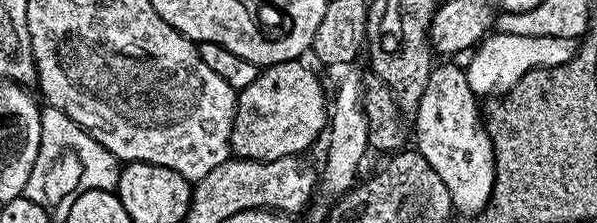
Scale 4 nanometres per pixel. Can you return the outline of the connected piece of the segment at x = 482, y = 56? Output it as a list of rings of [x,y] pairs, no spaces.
[[[504,32],[491,34],[474,49],[472,58],[465,64],[467,81],[476,97],[491,96],[494,92],[506,94],[512,86],[534,68],[556,68],[569,62],[579,53],[580,41],[573,38],[529,38],[510,36]]]

